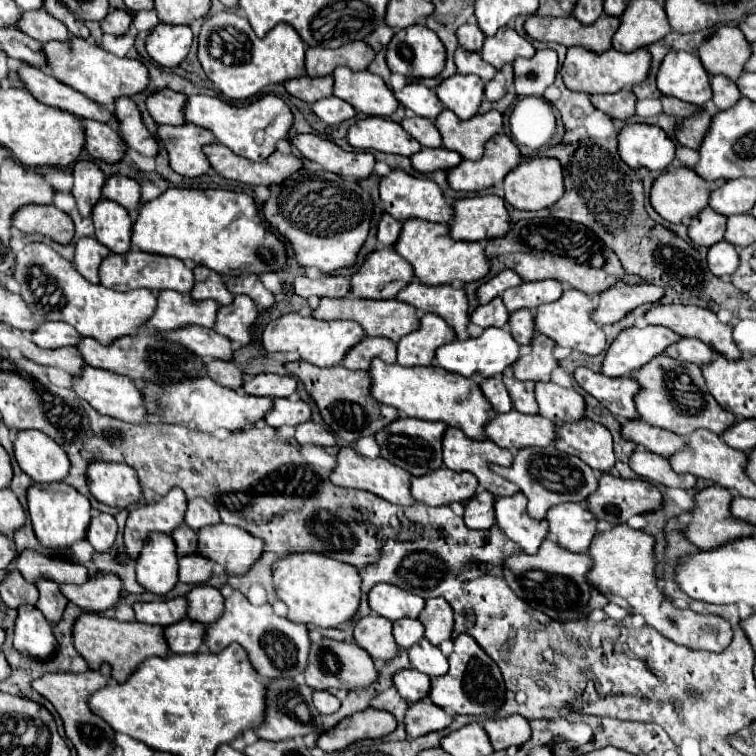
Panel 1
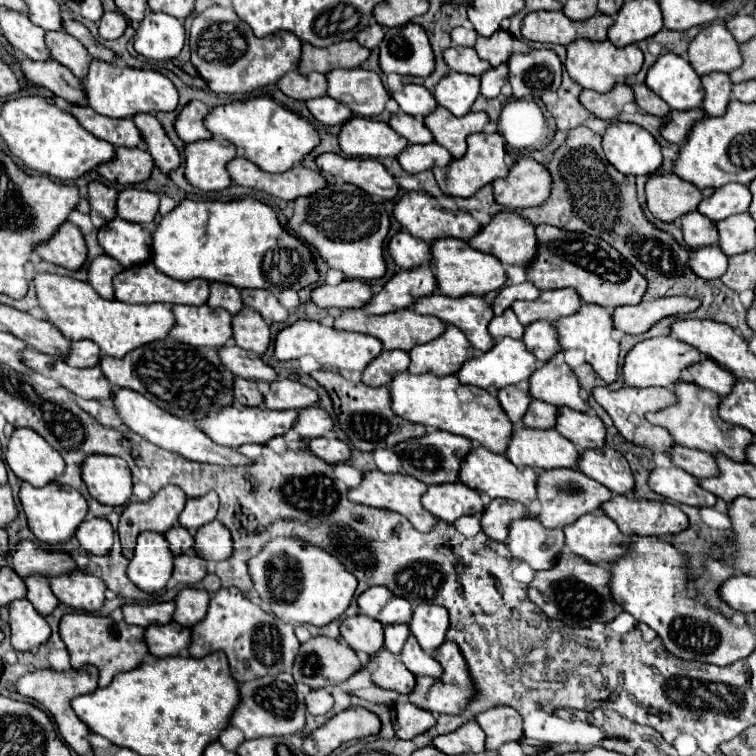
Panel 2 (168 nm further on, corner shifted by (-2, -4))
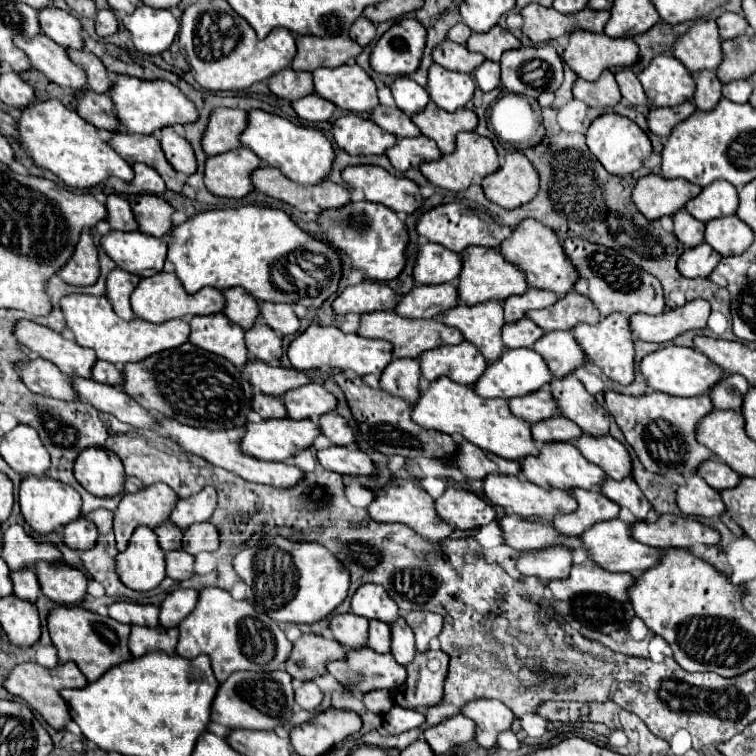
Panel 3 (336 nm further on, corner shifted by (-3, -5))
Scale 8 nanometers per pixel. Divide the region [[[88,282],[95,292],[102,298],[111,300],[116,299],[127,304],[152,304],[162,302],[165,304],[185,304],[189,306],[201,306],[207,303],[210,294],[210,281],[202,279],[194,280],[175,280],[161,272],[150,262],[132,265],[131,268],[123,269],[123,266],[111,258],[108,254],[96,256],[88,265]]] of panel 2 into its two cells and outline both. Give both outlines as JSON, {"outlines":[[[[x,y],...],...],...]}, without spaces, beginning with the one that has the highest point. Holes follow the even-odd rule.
{"outlines":[[[[103,253],[96,256],[88,267],[88,282],[95,292],[101,295],[102,298],[108,300],[115,299],[112,279],[115,277],[115,274],[122,272],[123,266],[115,258],[111,258],[108,254]]],[[[150,262],[132,265],[131,268],[125,268],[122,272],[115,274],[112,279],[114,286],[114,296],[116,300],[127,304],[152,304],[162,302],[165,304],[185,304],[189,306],[201,306],[207,303],[210,294],[210,281],[202,279],[194,280],[175,280],[161,272]]]]}

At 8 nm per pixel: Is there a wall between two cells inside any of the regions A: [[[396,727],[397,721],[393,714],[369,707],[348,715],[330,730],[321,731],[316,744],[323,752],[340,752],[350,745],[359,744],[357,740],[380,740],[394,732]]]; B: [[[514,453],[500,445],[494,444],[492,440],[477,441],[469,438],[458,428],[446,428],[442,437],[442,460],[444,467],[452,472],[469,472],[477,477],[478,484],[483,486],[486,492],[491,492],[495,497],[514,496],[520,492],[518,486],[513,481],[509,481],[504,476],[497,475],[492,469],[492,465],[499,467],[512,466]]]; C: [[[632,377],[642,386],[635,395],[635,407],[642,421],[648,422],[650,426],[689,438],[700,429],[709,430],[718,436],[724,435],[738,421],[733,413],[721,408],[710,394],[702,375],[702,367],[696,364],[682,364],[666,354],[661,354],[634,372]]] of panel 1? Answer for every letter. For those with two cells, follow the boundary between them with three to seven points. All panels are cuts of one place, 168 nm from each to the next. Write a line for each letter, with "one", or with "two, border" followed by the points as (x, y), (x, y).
A: one
B: one
C: one

